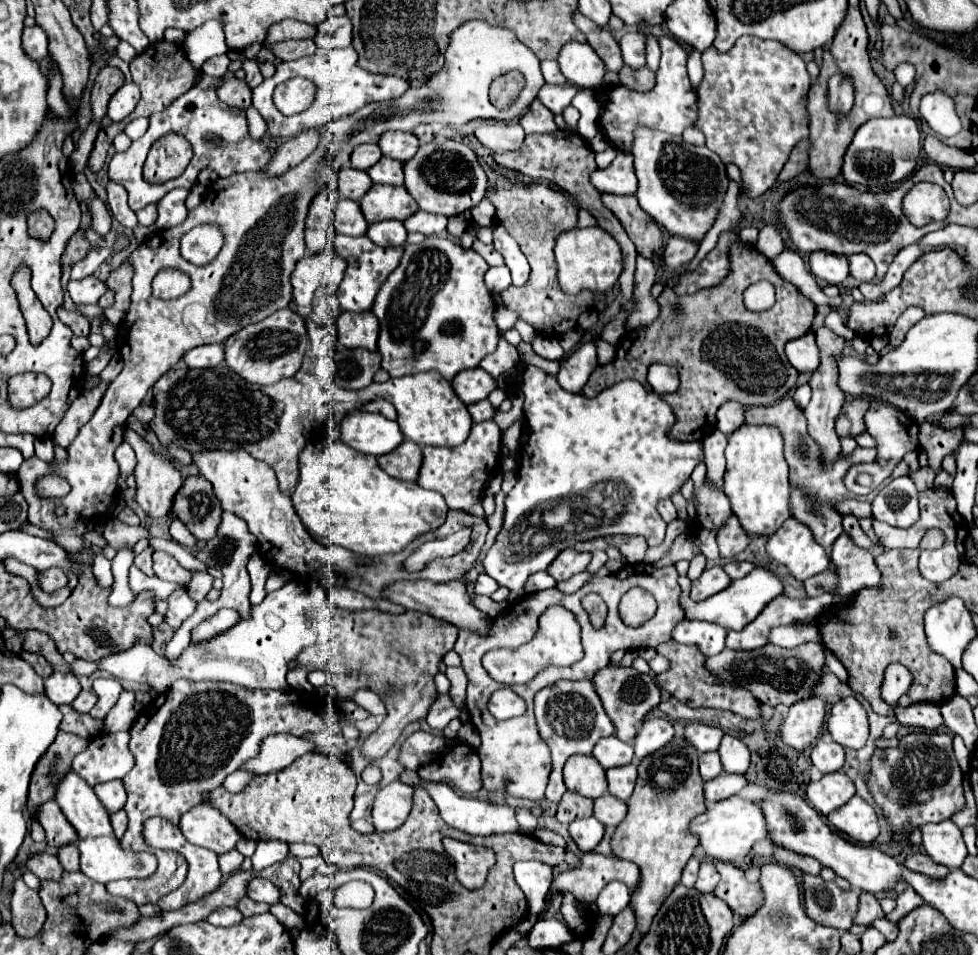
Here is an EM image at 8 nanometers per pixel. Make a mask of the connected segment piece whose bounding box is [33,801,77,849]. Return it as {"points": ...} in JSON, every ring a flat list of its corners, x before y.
{"points":[[47,801,41,803,33,817,41,823,41,827,47,833,47,843,51,847,63,847,67,843,75,843,77,841,77,833,73,829,73,825,69,825,69,821,65,819,65,815,61,813,59,805,55,801]]}

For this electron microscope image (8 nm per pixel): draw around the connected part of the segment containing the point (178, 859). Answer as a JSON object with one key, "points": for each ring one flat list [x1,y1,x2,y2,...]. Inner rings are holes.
{"points":[[155,851,151,853,157,857,157,871,145,879,121,879,107,883,107,891,111,895,129,897,131,901,137,901,137,905,145,903,157,903,161,895,177,889,187,875,187,861,183,855,173,851]]}

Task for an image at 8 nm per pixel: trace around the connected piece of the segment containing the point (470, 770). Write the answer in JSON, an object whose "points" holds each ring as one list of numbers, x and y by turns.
{"points":[[453,739,453,753,441,755,431,765,423,767,417,775,425,781,443,781,461,793,477,793,481,783,481,759,477,751,459,739]]}

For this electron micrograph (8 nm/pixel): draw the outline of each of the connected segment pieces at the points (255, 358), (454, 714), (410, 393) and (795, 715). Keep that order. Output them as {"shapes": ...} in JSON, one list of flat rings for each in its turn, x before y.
{"shapes":[[[281,309,269,315,265,321,253,323,241,333,235,333,225,341,225,361,227,365,255,385,273,385,281,379,293,377,303,363,303,353,307,347,307,329,303,319,291,309]],[[439,695,435,705,429,709,429,727,431,729,445,729,449,721,459,717,459,707,453,703,449,695]],[[425,371,425,373,417,373,417,377,413,375,405,375,401,379,389,379,385,383,371,383,365,389,359,391,349,391,349,389,341,389,335,383,329,383,327,391,319,391,319,395,315,393,315,407,317,407,317,415,329,415,333,417,333,407,345,407,345,413,359,409,361,405,375,401,375,399,387,399,395,405,397,409,397,421,401,425,401,431,405,435,405,439,415,441,417,445,461,445,467,437,469,437,469,429,473,425,467,405,461,403,461,399,455,395,451,383,441,377,439,371]],[[817,695,791,705,789,715,781,725,781,739,797,751,809,747,821,733,825,719,825,701]]]}

